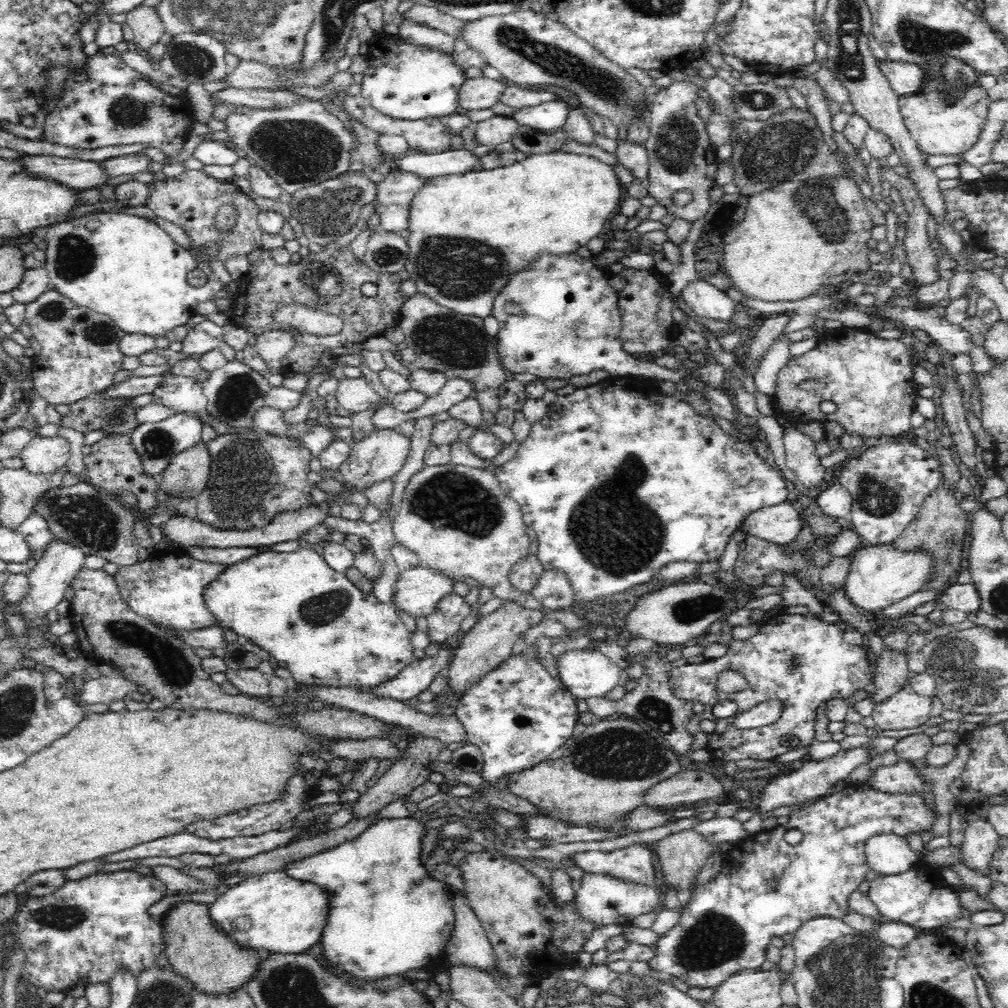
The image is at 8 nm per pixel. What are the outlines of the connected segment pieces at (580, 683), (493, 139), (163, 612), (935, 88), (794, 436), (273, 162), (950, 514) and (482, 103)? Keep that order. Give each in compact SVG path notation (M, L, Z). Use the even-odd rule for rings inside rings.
M598 650L568 651L556 660L560 681L575 699L604 698L619 683L620 666Z
M492 116L489 120L478 123L475 140L478 145L496 147L504 142L511 142L519 128L511 117Z
M184 554L152 555L144 562L120 567L117 572L114 572L114 578L116 578L116 585L119 586L120 593L126 604L140 617L164 628L202 630L202 628L210 628L210 626L218 627L220 624L220 622L216 621L215 614L208 610L204 595L207 588L218 580L228 570L228 567L229 565L224 565L223 562L195 560L194 557L185 556Z
M954 58L920 66L925 71L925 80L921 88L916 93L899 99L901 116L904 118L904 125L912 134L912 139L926 155L952 156L972 150L980 138L984 124L987 123L988 112L991 111L992 100L988 90L983 90L977 84L981 74L972 69L971 65Z
M795 426L783 432L786 466L808 490L825 483L825 474L829 473L820 463L815 443L810 436L803 434Z
M300 98L290 106L272 109L256 109L238 105L235 112L225 118L226 126L228 126L226 130L232 142L244 152L244 157L248 159L251 166L263 168L283 191L292 194L300 188L320 184L324 180L336 178L348 171L354 138L346 130L342 121L338 120L335 115L328 114L324 108L319 101L308 98Z
M938 485L921 502L916 516L902 531L899 539L891 543L900 550L925 548L933 554L936 572L930 582L932 589L947 589L952 582L952 577L958 575L964 568L963 562L967 557L966 548L969 539L971 512L964 512L960 509L959 503L962 499L962 496L950 491L944 485Z
M472 78L460 88L459 104L467 111L490 109L500 102L507 86L502 80Z

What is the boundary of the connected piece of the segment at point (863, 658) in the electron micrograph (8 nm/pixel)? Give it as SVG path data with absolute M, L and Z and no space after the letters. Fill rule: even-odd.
M780 612L772 618L768 618L761 626L760 631L746 640L733 640L722 656L711 656L698 664L686 663L669 669L669 688L673 696L688 703L703 703L703 716L716 723L716 730L709 734L706 749L713 758L719 761L726 760L774 760L780 754L810 746L816 736L816 710L820 704L834 698L848 699L859 690L873 682L873 657L869 649L849 644L844 640L840 626L829 624L819 620L811 613L801 616L800 614L786 614ZM734 670L742 673L748 682L748 688L741 692L724 693L716 689L716 680L720 672ZM778 699L784 704L784 709L776 722L752 729L738 729L733 722L736 716L716 720L712 714L712 706L722 700L733 700L737 704L736 716L750 710L758 703Z

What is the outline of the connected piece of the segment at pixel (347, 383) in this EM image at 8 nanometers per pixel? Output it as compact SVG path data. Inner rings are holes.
M364 376L345 378L338 381L337 391L333 401L348 412L362 412L376 405L381 400L380 395L370 387Z

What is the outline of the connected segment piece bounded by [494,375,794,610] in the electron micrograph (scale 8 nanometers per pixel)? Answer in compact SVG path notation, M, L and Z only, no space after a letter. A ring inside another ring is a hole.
M609 375L596 384L576 388L571 394L557 395L556 402L549 406L546 416L531 425L528 435L519 444L513 458L499 466L494 474L508 498L520 506L526 526L536 532L539 542L537 556L544 571L556 570L568 577L572 589L576 592L576 608L581 610L581 605L585 602L614 596L640 584L649 583L660 568L670 562L716 561L724 553L732 536L738 533L745 516L764 506L789 500L794 494L793 489L777 467L772 467L756 453L752 443L755 438L752 434L747 434L744 441L741 437L728 435L718 423L696 413L690 404L661 393L655 383L647 378L629 375L612 378L612 375Z

